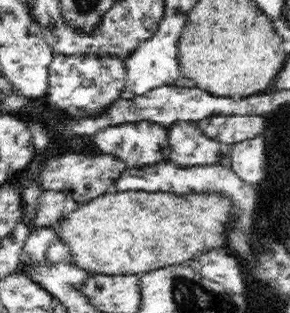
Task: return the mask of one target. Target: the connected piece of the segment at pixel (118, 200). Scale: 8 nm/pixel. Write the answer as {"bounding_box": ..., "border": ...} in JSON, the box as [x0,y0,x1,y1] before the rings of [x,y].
{"bounding_box":[57,191,232,275],"border":[[[126,191],[116,193],[106,193],[98,198],[93,198],[87,203],[82,203],[72,208],[69,213],[59,222],[57,234],[60,235],[61,242],[68,247],[71,256],[71,262],[81,270],[98,275],[143,275],[147,272],[155,271],[158,268],[164,268],[168,265],[183,264],[192,260],[198,254],[204,254],[208,250],[220,248],[224,244],[224,224],[228,224],[232,212],[232,203],[228,198],[223,198],[220,194],[196,194],[172,195],[165,192],[144,192],[144,191]]]}

